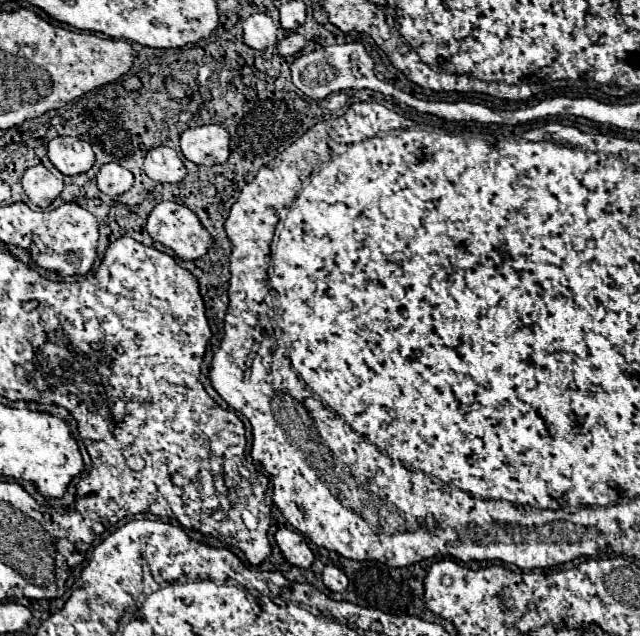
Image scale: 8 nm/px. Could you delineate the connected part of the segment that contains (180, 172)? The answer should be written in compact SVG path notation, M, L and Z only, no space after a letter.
M168 146L148 150L148 154L144 158L144 172L154 182L176 184L186 178L186 168L184 168L178 152Z

